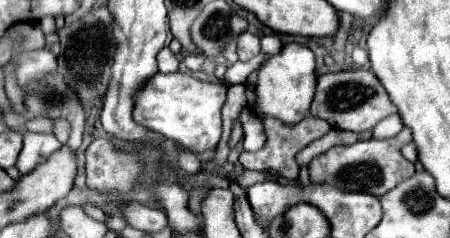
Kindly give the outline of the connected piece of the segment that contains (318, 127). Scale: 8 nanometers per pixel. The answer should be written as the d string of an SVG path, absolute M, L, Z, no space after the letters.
M306 116L302 122L298 122L296 126L284 126L282 122L276 122L274 118L270 120L264 120L264 128L266 128L266 134L268 134L268 142L262 150L258 152L242 152L240 154L240 164L246 168L246 170L258 170L258 172L268 172L268 170L274 170L278 172L278 176L286 178L286 180L296 180L298 178L298 162L296 162L296 154L306 148L310 142L322 138L332 126L322 120L322 118L316 118L316 116Z

